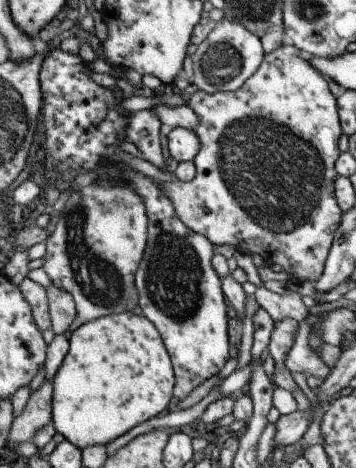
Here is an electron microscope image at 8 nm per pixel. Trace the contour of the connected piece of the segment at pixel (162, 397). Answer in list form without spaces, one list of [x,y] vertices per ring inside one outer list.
[[[124,312],[110,314],[72,327],[66,355],[52,377],[51,422],[56,432],[79,450],[90,445],[106,445],[124,435],[134,425],[156,417],[166,409],[175,384],[169,355],[157,329],[146,316]]]

